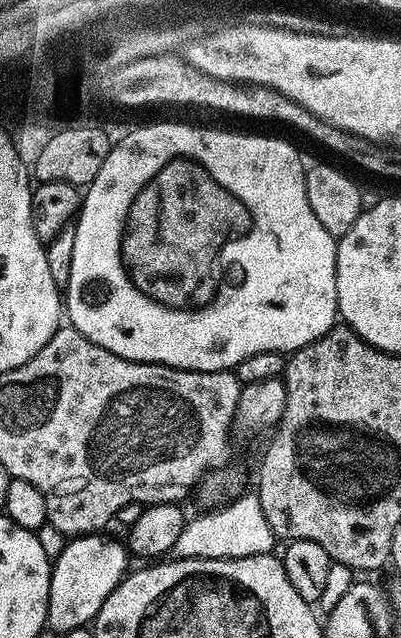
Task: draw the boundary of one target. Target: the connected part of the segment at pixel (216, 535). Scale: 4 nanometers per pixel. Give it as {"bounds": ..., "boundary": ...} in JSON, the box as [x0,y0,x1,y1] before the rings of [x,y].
{"bounds":[174,492,276,558],"boundary":[[[247,492],[235,497],[227,506],[211,514],[198,514],[189,519],[180,540],[176,540],[174,558],[243,558],[271,553],[276,537],[265,518],[264,508],[257,493]]]}

